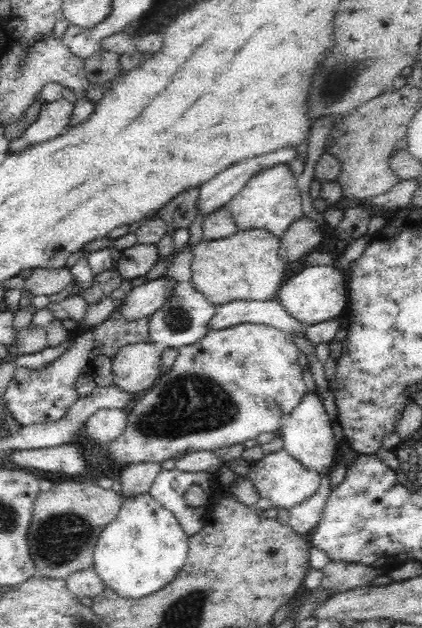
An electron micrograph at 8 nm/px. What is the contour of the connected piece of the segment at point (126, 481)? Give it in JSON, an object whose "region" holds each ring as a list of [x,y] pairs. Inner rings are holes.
{"region":[[[141,462],[123,467],[120,472],[120,484],[123,488],[121,496],[127,499],[148,493],[160,471],[161,462]]]}

